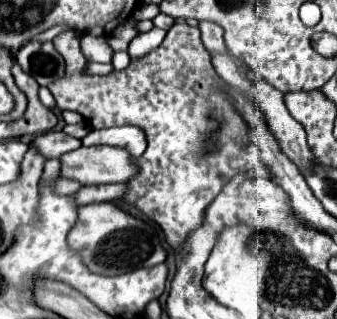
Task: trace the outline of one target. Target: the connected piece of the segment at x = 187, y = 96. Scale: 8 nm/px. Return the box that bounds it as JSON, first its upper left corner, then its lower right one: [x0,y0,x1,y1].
[49,23,261,251]

